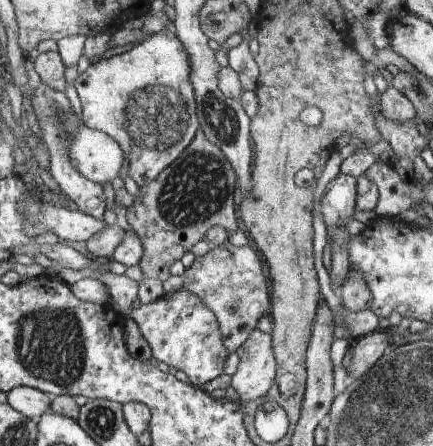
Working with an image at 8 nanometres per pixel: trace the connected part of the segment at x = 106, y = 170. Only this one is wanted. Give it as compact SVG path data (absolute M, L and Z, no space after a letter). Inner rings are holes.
M82 120L79 130L70 140L69 158L83 176L105 184L119 174L125 152L111 135L88 127Z

